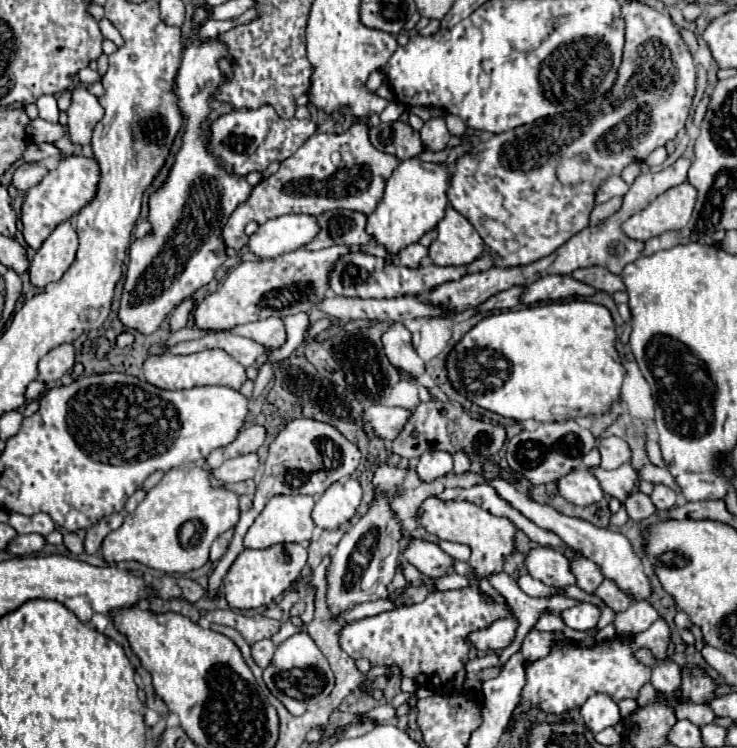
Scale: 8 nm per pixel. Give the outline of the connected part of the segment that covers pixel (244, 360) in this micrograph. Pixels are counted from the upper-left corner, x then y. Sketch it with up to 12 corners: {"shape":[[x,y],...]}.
{"shape":[[216,332],[172,346],[170,354],[226,350],[246,368],[266,352],[252,338]]}

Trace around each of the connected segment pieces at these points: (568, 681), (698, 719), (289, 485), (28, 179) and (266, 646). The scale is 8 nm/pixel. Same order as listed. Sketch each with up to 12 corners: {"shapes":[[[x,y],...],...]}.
{"shapes":[[[660,618],[632,638],[592,648],[568,642],[526,666],[522,704],[560,714],[604,692],[636,698],[666,658]],[[680,704],[676,716],[702,728],[716,718],[706,704]],[[298,418],[270,444],[252,508],[240,516],[208,594],[276,494],[324,494],[360,464],[334,426]],[[38,162],[22,164],[14,172],[12,186],[26,192],[44,178]],[[272,640],[252,646],[252,658],[260,668],[272,662],[276,646]]]}

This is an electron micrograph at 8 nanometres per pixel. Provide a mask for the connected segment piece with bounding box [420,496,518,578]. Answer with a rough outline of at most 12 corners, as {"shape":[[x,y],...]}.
{"shape":[[422,502],[420,526],[466,544],[484,578],[500,572],[518,528],[472,502]]}

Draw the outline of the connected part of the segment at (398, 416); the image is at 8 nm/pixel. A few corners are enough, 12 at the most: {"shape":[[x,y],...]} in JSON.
{"shape":[[370,404],[362,414],[368,438],[394,440],[410,410]]}

